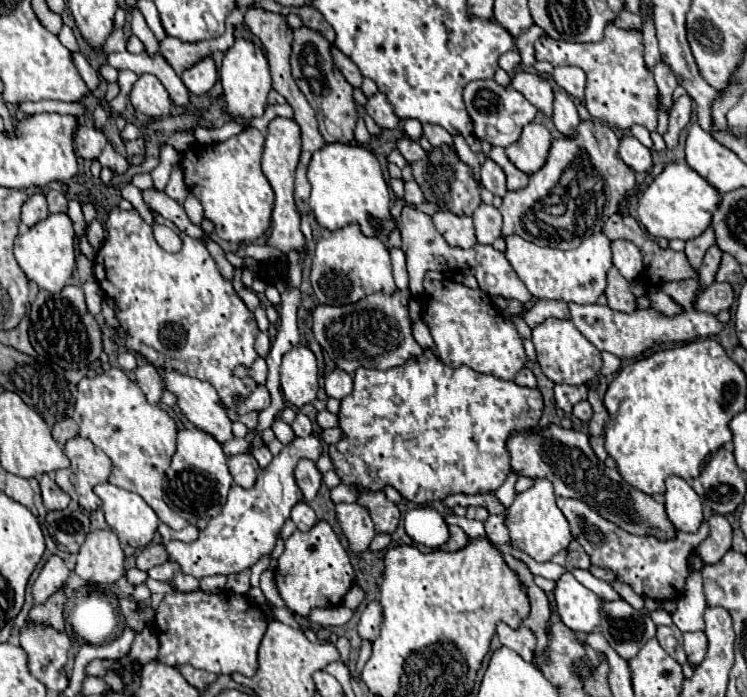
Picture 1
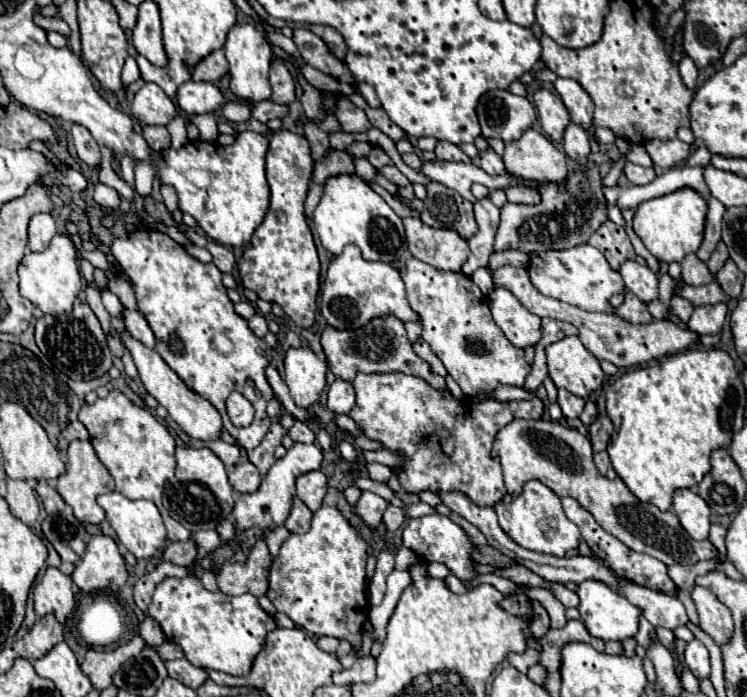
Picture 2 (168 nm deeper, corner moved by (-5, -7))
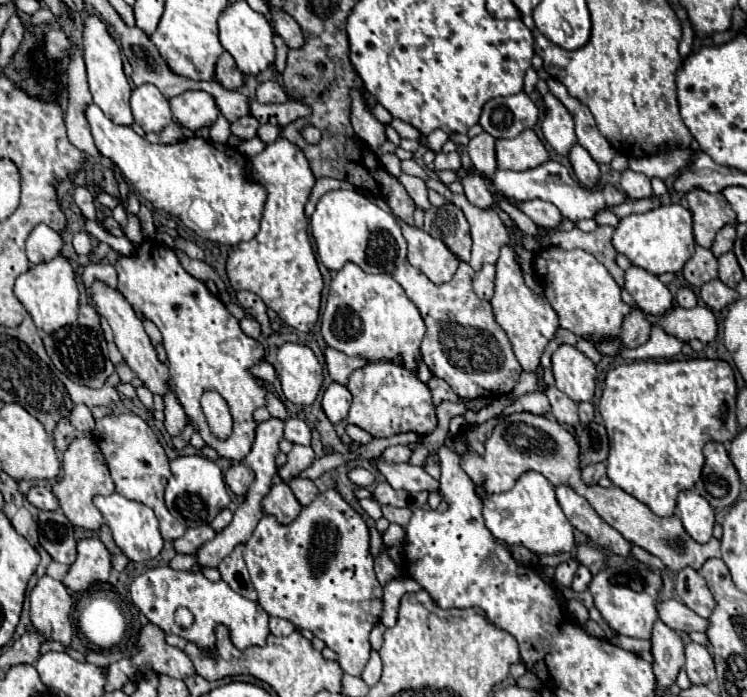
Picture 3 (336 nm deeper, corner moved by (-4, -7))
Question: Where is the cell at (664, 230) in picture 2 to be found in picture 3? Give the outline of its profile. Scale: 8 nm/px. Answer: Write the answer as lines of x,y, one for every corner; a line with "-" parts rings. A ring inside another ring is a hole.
670,203
652,209
648,213
628,215
620,219
620,223
616,225
612,235
612,245
616,253
628,257
632,265
642,267
652,275
678,273
690,259
696,245
692,233
692,213
678,203

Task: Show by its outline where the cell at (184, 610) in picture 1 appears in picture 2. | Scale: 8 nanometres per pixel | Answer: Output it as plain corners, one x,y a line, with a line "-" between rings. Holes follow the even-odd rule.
197,577
167,579
157,585
149,615
161,625
167,641
179,645
185,659
201,669
225,671
229,675
247,675
257,653
265,645
267,633
277,625
249,593
231,597
225,593
207,591

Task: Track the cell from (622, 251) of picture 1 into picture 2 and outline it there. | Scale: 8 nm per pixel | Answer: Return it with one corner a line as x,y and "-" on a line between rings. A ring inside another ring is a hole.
629,259
621,263
619,273
623,277
625,289
635,293
643,303
649,303
657,297
657,275
649,267

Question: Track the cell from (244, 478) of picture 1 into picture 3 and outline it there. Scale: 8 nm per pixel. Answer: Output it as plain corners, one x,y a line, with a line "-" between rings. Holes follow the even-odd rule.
236,463
226,471
224,479
226,479
226,485
232,489
232,493
246,495
250,483
254,481
254,471
244,463

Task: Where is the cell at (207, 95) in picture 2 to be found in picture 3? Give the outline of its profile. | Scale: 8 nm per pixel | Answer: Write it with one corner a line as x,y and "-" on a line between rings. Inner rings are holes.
186,91
178,97
172,97
170,107
174,119
190,131
210,127
220,113
214,99
204,91

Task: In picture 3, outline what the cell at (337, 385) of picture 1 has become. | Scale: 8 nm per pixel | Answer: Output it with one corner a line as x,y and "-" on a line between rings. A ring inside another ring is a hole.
330,383
328,389
324,391
322,409
324,409
326,417
328,417
334,425
346,419
346,413
348,413
348,409
350,409
350,403
352,403
352,395
350,395
350,391
348,391
344,385

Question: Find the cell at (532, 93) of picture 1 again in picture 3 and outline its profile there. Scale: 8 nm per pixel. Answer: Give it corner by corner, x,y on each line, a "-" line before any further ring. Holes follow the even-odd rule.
544,95
544,121
542,121
542,133
550,147
558,153
568,157
572,145
576,143
576,133
574,133
574,121
568,113
568,109
552,95

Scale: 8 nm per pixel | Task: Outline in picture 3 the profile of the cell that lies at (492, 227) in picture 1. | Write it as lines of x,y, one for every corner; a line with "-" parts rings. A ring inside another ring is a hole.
468,171
468,173
460,179
460,183
462,183
462,187
464,187
466,199
468,199
472,205
476,205
476,207
488,207
488,205
494,203
490,189
488,189
486,181
484,181
480,175

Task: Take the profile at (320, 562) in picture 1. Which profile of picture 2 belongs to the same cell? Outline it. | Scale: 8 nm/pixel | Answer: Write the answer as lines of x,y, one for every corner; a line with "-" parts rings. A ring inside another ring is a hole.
323,505
319,511
313,513
311,529
307,533
289,535
289,539
285,539
285,543
281,545
281,551
273,559
269,569
267,597
271,599
275,609
293,619
295,625
303,627
305,631
317,637
333,635
337,639
347,639
355,647
357,657
361,657
361,631
369,613
365,561
367,561
367,547
363,539
355,533
355,529
335,507

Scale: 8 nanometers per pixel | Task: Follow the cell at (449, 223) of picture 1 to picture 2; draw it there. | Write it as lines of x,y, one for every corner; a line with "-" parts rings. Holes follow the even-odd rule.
405,217
403,225
413,257
437,269
461,271
461,265
471,255
469,243
463,241
455,229
435,229
413,217

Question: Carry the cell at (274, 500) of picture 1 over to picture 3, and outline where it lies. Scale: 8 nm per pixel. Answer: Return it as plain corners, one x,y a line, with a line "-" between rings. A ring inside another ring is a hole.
294,445
292,451
288,453
288,463
278,469
278,475
284,479
284,481
290,481
292,477
296,477
300,471
308,469
314,461
314,451
312,447
304,447
304,445

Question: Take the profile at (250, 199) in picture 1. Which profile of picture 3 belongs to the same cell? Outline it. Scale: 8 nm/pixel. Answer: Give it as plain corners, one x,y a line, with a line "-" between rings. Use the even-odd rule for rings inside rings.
94,103
86,109
86,119
98,151
110,157
134,185
134,191
156,209
178,217
196,235
214,243
238,245
258,233
266,191
262,185
246,179
246,161
240,153
232,151
234,155
226,155
226,151
218,151
216,145
202,137
186,137
174,145
152,145
130,127
112,123

